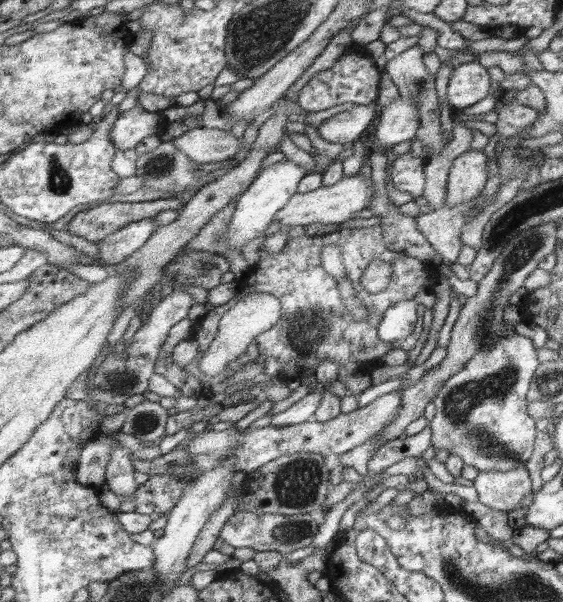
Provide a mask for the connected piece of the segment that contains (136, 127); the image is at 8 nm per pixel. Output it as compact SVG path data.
M143 106L121 112L110 129L110 140L116 149L136 149L145 139L160 133L165 121L160 113L150 113Z

